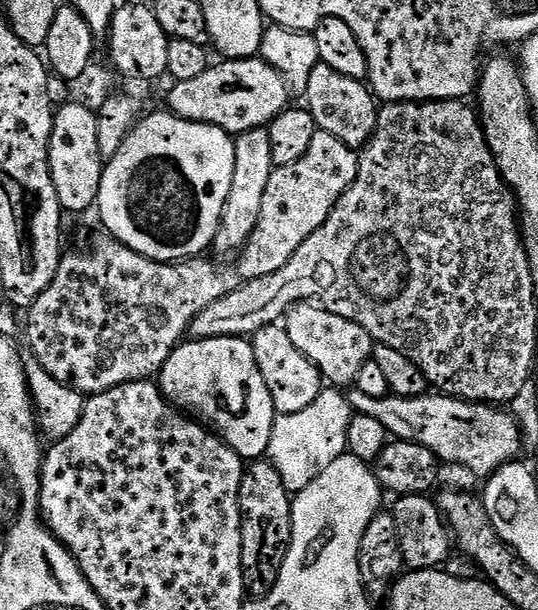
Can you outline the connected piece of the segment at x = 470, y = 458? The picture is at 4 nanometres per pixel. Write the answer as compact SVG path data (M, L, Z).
M423 393L413 399L389 398L373 399L370 395L362 395L358 401L356 399L356 407L361 414L375 418L395 440L409 440L420 446L426 446L443 464L459 463L474 475L489 477L506 463L515 462L519 458L518 450L522 447L522 435L518 432L517 421L506 412L509 410L485 403L468 403L464 399L452 399L449 395L441 393Z

